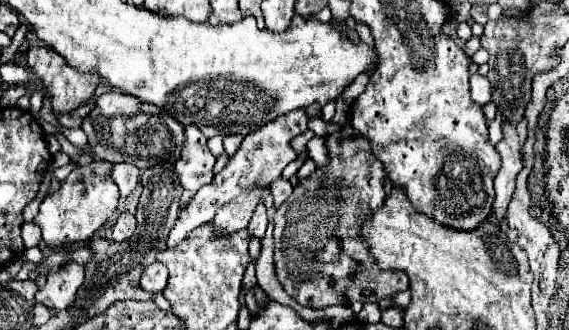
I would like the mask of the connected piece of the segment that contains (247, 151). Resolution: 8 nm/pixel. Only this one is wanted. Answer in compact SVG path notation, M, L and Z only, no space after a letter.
M296 110L290 114L284 114L280 118L276 118L274 122L268 122L264 128L248 134L240 146L240 150L228 158L228 164L214 176L212 184L202 186L196 196L192 198L192 202L188 204L186 210L180 212L174 228L168 234L168 248L174 248L180 240L186 238L186 234L202 224L208 224L216 210L224 204L228 204L232 198L236 198L238 194L246 192L252 186L270 186L272 180L276 180L282 170L296 158L296 152L292 150L292 138L302 134L306 130L308 124L308 114L304 110Z

